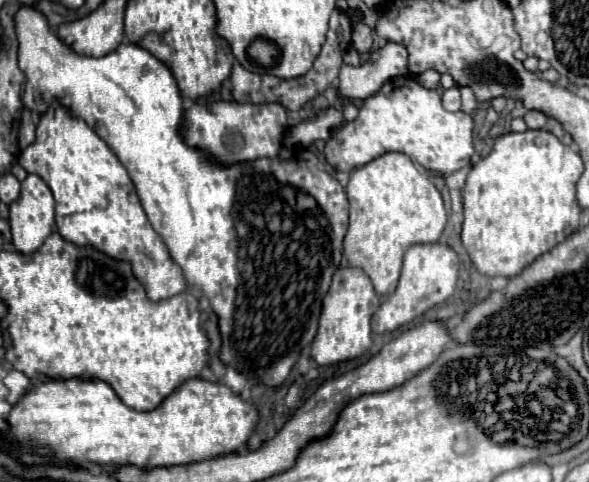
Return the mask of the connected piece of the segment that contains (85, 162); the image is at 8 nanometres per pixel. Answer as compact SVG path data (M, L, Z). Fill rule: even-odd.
M54 103L40 119L36 143L20 155L20 165L28 173L40 175L54 193L58 233L78 247L94 247L116 261L128 261L150 301L162 301L186 291L184 275L148 223L134 185L118 185L118 181L130 181L128 171L80 117L68 113L66 107Z

